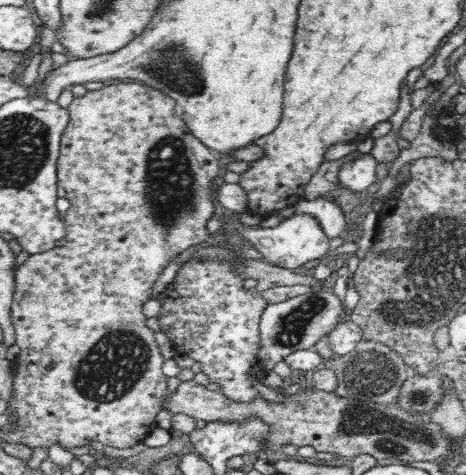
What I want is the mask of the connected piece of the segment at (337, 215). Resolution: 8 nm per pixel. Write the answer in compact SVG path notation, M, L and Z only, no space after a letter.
M327 197L319 198L315 201L302 200L296 206L296 211L305 213L315 217L323 233L331 240L341 236L341 233L346 228L345 215L334 201L329 201Z

